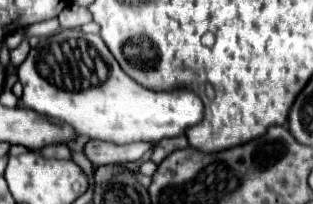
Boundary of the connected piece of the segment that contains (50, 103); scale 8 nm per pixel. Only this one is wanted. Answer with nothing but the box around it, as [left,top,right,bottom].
[18,28,202,144]

